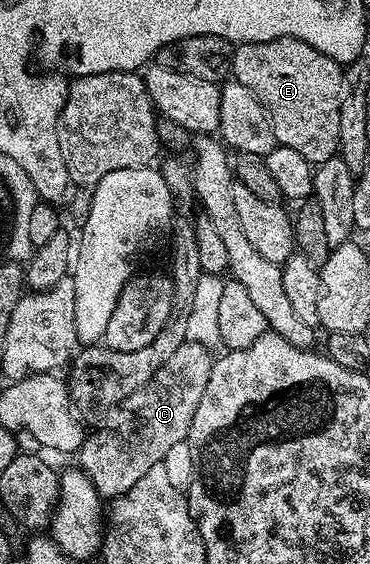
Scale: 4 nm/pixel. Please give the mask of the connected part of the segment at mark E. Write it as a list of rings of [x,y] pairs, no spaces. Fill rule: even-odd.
[[[298,38],[243,42],[233,51],[232,77],[265,106],[278,143],[295,148],[308,162],[331,160],[339,150],[343,66]]]

